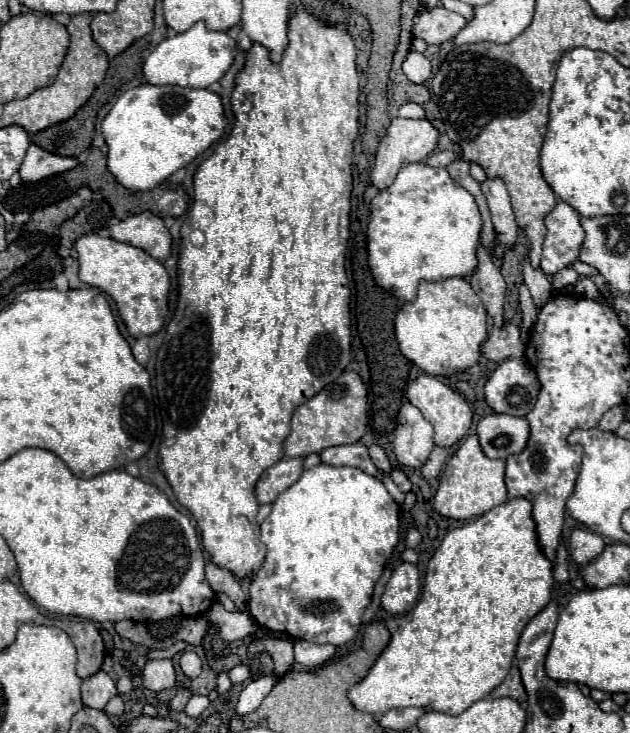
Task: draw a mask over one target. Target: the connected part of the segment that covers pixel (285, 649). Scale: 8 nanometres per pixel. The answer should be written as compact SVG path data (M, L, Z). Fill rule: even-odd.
M291 639L253 641L249 645L249 657L255 659L261 651L269 651L271 657L273 657L273 663L277 665L277 675L281 677L293 665L293 645L295 645L295 641L291 641Z

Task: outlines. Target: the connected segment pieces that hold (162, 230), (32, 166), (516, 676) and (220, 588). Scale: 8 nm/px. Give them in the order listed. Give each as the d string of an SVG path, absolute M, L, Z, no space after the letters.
M151 211L131 215L111 225L111 237L135 247L145 249L157 261L165 261L171 255L173 237L165 227L163 219Z
M29 145L27 155L21 163L19 175L23 181L33 183L33 181L41 181L45 177L57 175L57 173L65 173L69 169L75 169L77 165L79 165L77 157L61 157L61 155L53 155L41 149L39 145Z
M513 667L513 669L509 671L509 675L505 677L505 681L491 691L491 695L493 695L493 697L511 697L511 699L515 699L515 701L519 701L519 703L525 703L525 701L527 701L527 693L525 693L525 687L523 687L519 669Z
M209 563L209 565L205 567L205 579L207 579L209 587L211 587L215 593L225 593L225 595L237 605L239 611L245 611L245 609L247 609L247 597L245 597L239 581L233 577L231 571Z

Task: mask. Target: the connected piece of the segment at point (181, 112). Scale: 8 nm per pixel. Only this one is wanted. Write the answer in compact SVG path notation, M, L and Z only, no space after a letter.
M139 85L125 91L109 115L101 123L101 133L109 147L107 163L115 179L131 191L149 191L173 175L177 169L189 165L205 149L209 149L225 131L227 117L221 97L209 89L185 89L179 85Z

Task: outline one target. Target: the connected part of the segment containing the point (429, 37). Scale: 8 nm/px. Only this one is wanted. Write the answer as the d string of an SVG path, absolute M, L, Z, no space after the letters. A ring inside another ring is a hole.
M445 7L427 9L413 19L413 35L429 45L441 45L453 39L465 27L465 19L459 13L447 11Z

